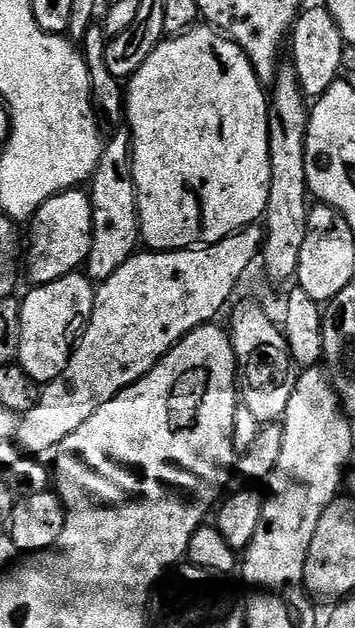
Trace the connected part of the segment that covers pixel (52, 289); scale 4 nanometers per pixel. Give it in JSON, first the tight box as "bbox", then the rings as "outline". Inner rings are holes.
{"bbox":[17,270,96,386],"outline":[[[75,270],[57,278],[56,281],[31,287],[30,290],[31,292],[20,300],[22,313],[20,314],[20,354],[17,364],[28,374],[28,378],[32,378],[40,386],[45,386],[60,378],[60,374],[64,374],[64,366],[68,366],[80,330],[90,321],[96,288],[89,276]]]}

